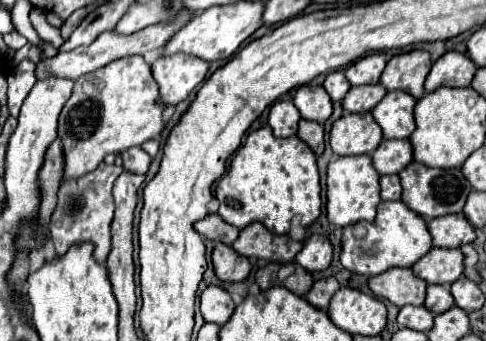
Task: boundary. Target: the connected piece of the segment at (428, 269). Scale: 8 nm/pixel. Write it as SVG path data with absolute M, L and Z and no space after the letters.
M430 248L414 266L414 274L428 284L450 286L464 272L464 256L458 248Z

